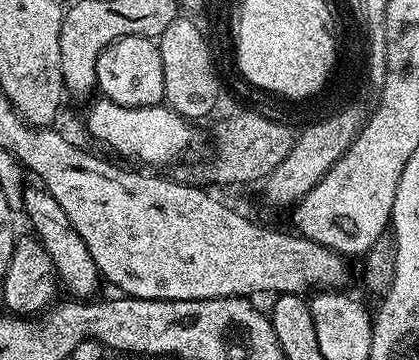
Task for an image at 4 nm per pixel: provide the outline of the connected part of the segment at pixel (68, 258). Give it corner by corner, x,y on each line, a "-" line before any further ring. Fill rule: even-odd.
27,185
23,192
25,213
30,214
30,226
35,230
31,231
48,252
61,285
65,289
67,286
74,293
71,295
78,300
86,300
97,295
94,293
98,290
100,275
96,268
96,260
92,260
92,252
88,252
84,240
80,240
80,232
76,232
76,228
72,228
72,220
68,220
64,208
60,208
60,204
56,204
56,200
48,193
45,186
33,185

